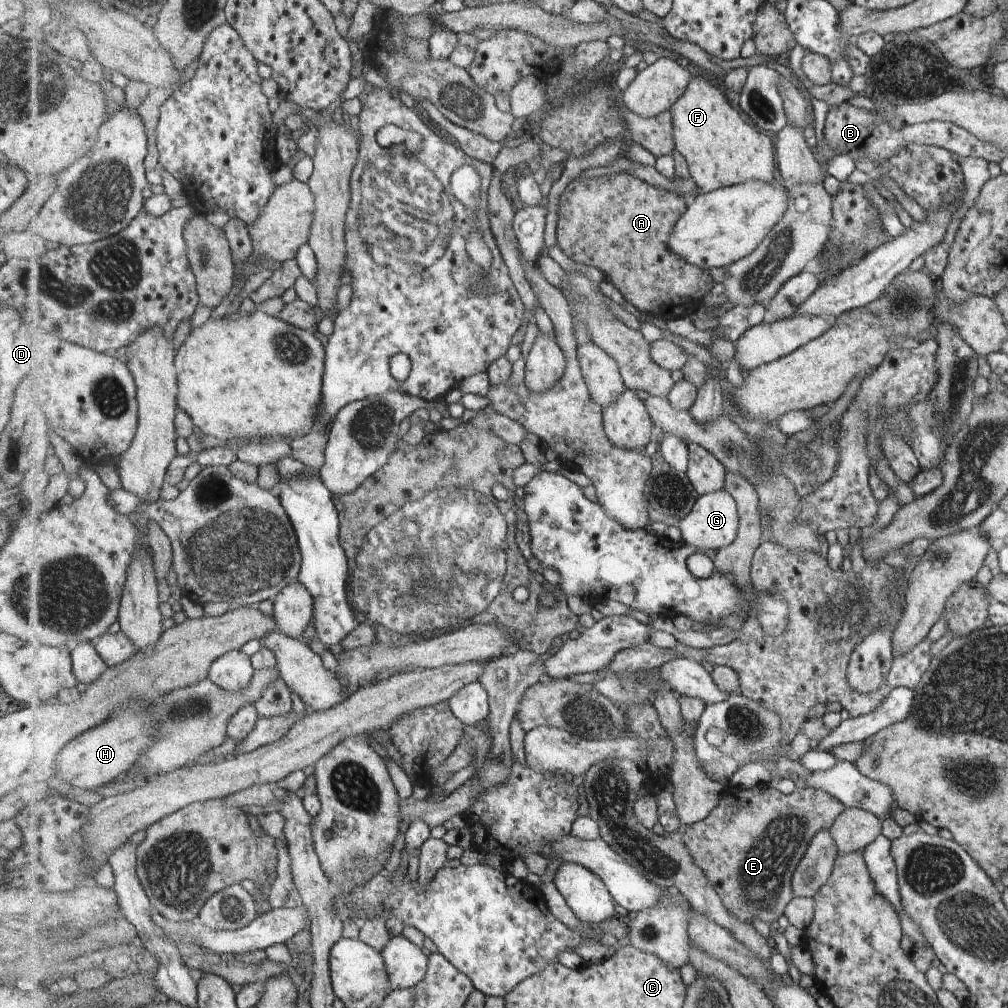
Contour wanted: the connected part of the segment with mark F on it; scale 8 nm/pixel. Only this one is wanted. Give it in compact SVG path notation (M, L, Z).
M698 72L691 79L685 94L669 108L673 114L675 151L687 159L690 178L699 186L701 193L710 193L749 180L775 180L777 158L773 140L756 125L745 122L741 112L733 108L734 104Z

